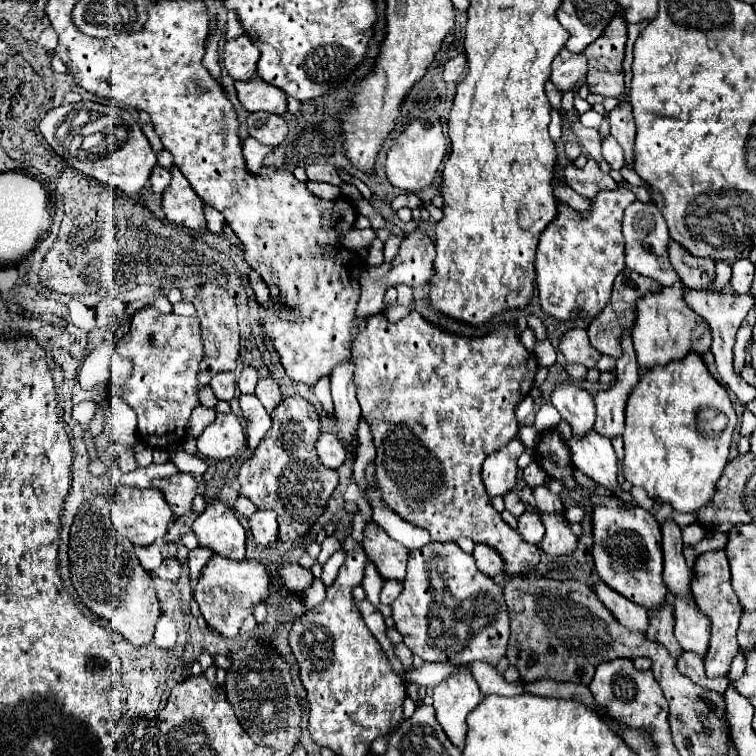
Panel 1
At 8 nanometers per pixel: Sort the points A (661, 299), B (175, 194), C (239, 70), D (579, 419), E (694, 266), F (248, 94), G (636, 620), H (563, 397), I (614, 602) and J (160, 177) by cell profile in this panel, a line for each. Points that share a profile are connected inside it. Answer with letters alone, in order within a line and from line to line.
A
B
C
D H
E
F
G I
J

